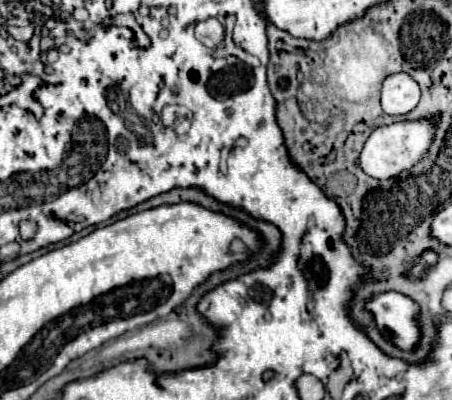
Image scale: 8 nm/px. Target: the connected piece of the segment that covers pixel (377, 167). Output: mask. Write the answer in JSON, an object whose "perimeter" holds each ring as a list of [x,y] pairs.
{"perimeter":[[[404,121],[404,123],[378,127],[376,131],[372,131],[360,153],[360,167],[366,175],[374,179],[396,177],[398,173],[418,163],[418,159],[422,159],[432,137],[434,137],[434,127],[428,121]]]}

